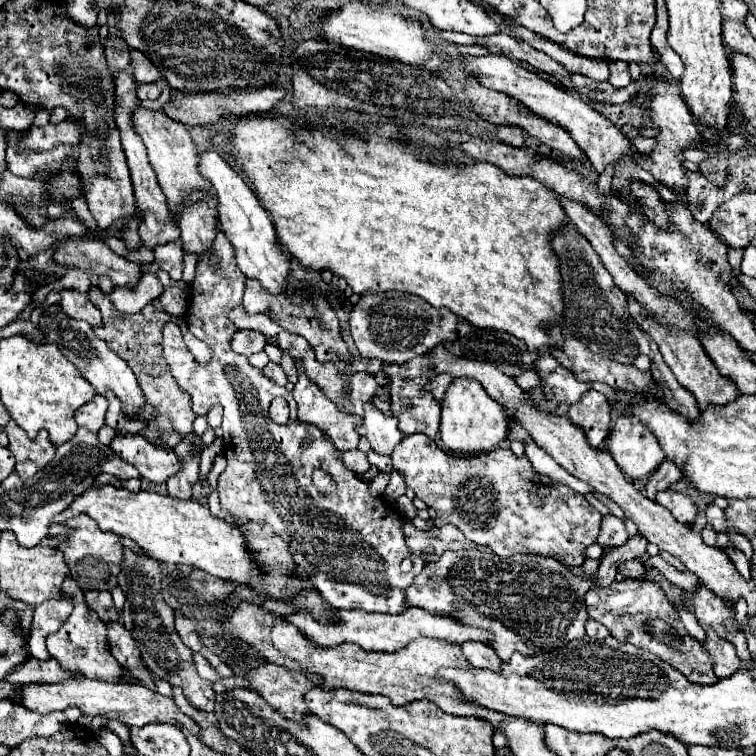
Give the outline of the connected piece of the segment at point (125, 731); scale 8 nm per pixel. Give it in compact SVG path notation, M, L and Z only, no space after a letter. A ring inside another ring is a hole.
M110 720L106 726L108 726L108 728L110 728L110 730L112 730L124 744L132 744L132 742L130 742L130 728L126 728L122 722L114 722L114 720Z

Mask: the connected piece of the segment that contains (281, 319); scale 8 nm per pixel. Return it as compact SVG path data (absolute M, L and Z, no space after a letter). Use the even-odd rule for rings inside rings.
M246 280L246 292L244 292L242 304L246 306L248 312L262 312L268 318L272 318L274 322L278 322L282 328L304 336L308 340L308 344L314 348L316 360L320 364L334 364L336 370L340 374L344 374L346 378L350 378L354 374L354 370L352 370L354 358L352 358L346 342L340 336L338 316L334 312L332 302L328 300L328 296L320 288L314 288L308 282L296 282L296 284L290 284L286 292L270 294L256 280Z

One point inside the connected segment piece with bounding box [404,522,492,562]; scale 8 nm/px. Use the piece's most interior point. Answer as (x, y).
(432, 544)

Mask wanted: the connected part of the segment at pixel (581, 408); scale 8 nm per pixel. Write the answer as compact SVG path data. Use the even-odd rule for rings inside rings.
M588 390L576 404L572 404L572 422L584 430L592 448L600 448L610 430L610 406L606 396Z

